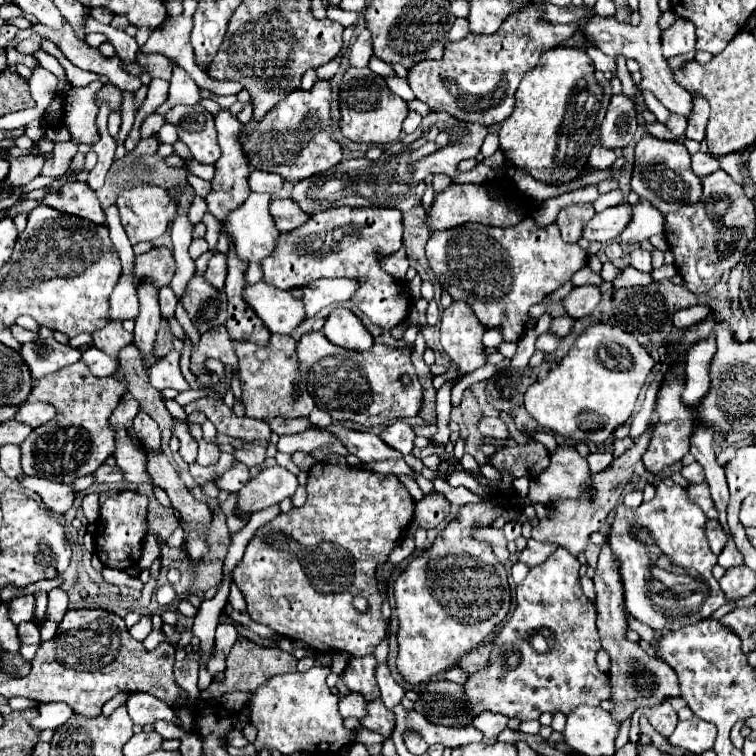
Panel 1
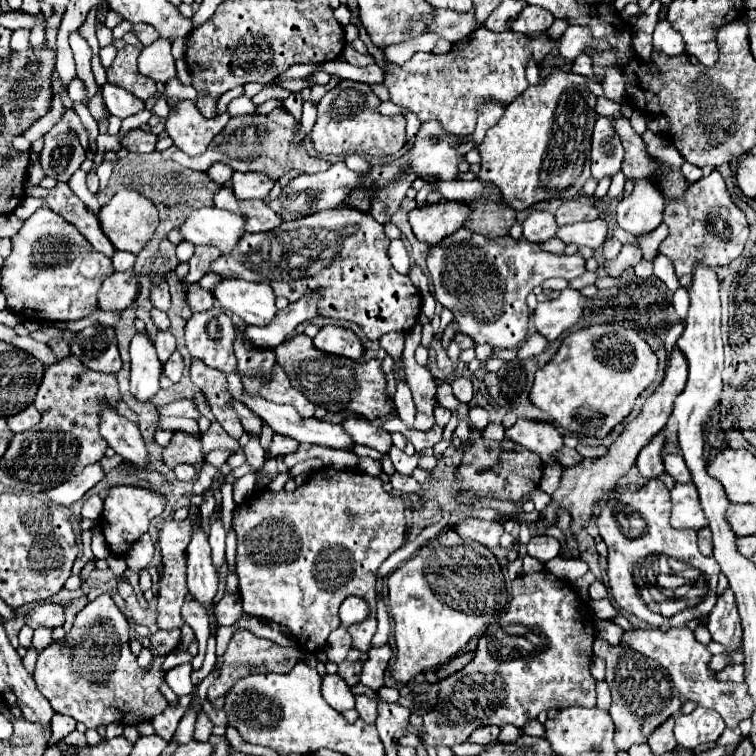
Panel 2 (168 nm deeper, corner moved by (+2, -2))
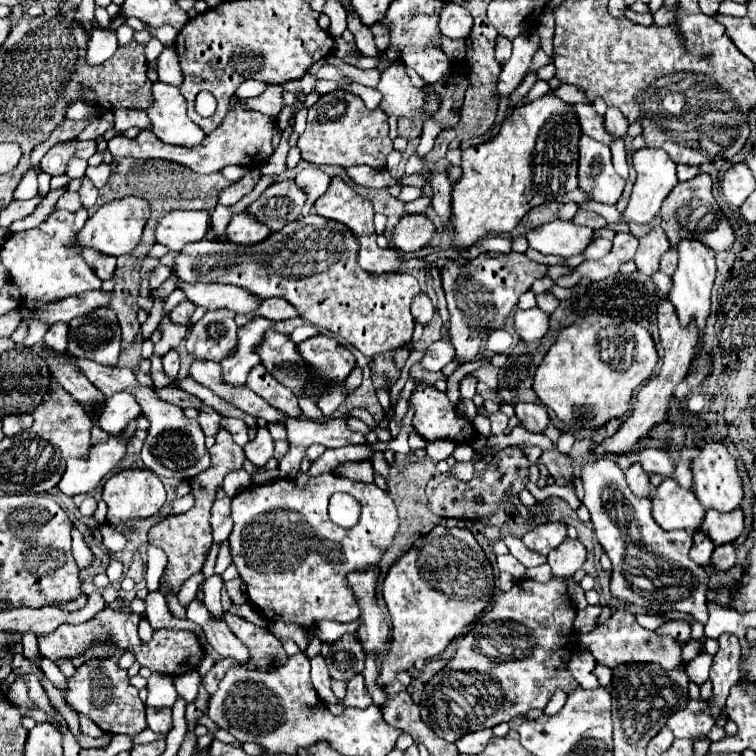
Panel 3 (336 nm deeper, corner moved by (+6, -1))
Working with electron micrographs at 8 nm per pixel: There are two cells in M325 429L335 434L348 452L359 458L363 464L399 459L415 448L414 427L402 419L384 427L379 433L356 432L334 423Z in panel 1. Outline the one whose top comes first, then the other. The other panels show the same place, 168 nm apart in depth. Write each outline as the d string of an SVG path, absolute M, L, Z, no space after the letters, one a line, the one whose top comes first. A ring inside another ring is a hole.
M402 419L384 427L379 432L379 435L381 440L384 440L386 444L390 444L392 448L396 448L404 455L411 453L413 448L415 448L415 444L413 444L416 437L414 427Z
M334 423L325 429L335 434L340 443L347 447L348 452L359 458L363 464L399 459L404 455L381 440L377 432L356 432Z

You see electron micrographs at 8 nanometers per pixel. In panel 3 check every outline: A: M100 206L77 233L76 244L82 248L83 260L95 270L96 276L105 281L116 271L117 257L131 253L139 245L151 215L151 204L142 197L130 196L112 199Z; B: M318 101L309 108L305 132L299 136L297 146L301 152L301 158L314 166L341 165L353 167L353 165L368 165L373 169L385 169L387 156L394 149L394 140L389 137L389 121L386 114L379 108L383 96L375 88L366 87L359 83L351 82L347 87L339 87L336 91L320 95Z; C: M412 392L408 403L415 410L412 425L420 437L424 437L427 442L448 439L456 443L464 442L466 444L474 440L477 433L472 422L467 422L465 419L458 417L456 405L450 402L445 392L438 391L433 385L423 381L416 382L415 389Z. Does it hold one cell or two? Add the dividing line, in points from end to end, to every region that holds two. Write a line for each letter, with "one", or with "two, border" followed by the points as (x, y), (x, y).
A: two, border (82, 248), (96, 248), (100, 252), (116, 257)
B: two, border (336, 90), (350, 90), (370, 110), (378, 108)
C: one

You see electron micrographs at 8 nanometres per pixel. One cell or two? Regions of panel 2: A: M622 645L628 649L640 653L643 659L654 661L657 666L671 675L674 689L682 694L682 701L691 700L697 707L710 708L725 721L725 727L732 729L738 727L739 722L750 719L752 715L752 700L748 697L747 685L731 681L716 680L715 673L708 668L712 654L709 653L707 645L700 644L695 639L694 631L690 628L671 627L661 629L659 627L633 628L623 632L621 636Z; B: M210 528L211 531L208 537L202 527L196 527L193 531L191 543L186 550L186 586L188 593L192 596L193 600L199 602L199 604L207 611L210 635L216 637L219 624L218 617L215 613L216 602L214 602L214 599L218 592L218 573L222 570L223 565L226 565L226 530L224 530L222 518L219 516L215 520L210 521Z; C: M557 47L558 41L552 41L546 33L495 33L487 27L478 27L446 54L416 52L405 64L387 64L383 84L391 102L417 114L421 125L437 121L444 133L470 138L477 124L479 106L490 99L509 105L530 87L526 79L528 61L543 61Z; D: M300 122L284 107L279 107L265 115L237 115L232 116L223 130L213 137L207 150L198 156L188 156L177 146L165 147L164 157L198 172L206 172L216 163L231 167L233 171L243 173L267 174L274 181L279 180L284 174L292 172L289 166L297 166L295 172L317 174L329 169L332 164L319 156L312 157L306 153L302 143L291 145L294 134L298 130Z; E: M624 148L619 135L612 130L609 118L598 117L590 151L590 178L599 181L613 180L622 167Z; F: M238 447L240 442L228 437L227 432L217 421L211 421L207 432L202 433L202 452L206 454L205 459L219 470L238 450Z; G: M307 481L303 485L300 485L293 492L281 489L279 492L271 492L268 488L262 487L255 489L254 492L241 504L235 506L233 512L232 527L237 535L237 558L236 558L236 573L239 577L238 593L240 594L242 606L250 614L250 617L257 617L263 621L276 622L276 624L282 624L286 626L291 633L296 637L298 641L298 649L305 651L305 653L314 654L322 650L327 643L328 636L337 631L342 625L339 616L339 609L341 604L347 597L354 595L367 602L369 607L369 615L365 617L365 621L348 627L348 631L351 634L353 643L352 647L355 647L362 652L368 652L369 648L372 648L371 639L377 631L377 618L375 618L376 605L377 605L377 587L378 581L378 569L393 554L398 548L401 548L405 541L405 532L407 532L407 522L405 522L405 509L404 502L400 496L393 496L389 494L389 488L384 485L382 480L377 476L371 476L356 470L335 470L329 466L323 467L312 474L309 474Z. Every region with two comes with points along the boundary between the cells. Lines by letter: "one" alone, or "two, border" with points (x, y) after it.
A: one
B: two, border (208, 537), (211, 564), (218, 572)
C: one
D: one
E: one
F: two, border (234, 452), (230, 449), (216, 448), (206, 455)
G: one

